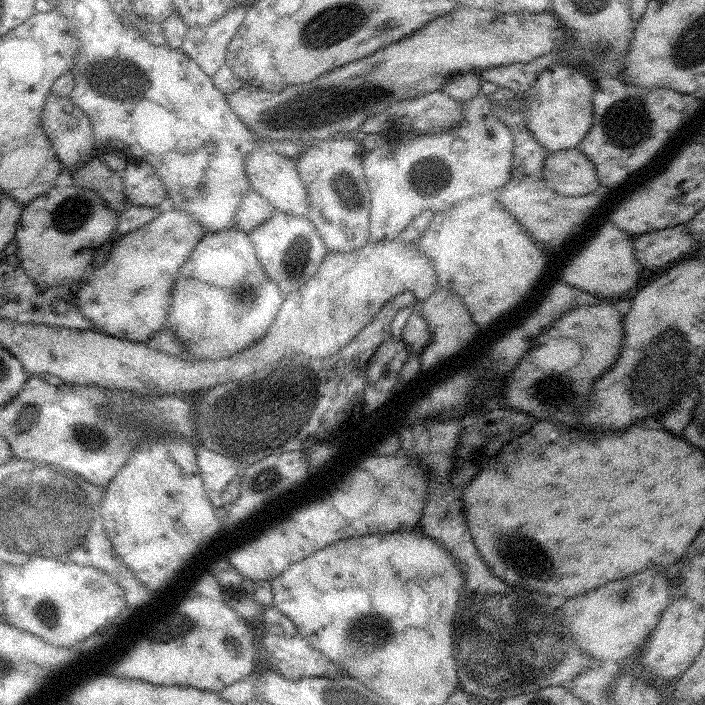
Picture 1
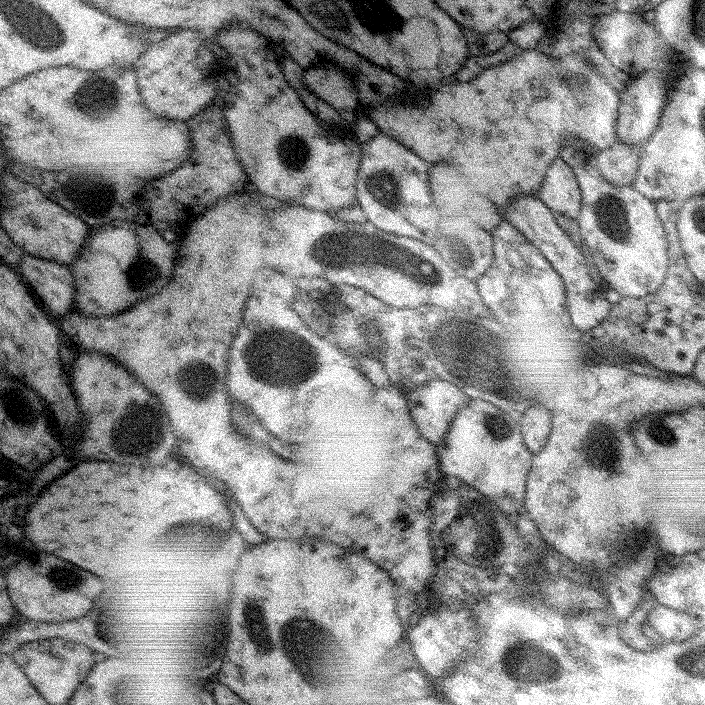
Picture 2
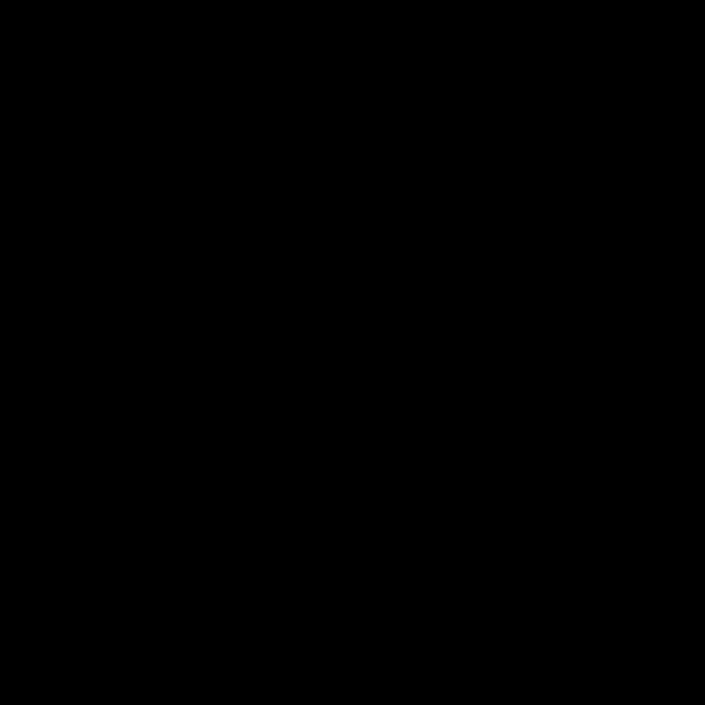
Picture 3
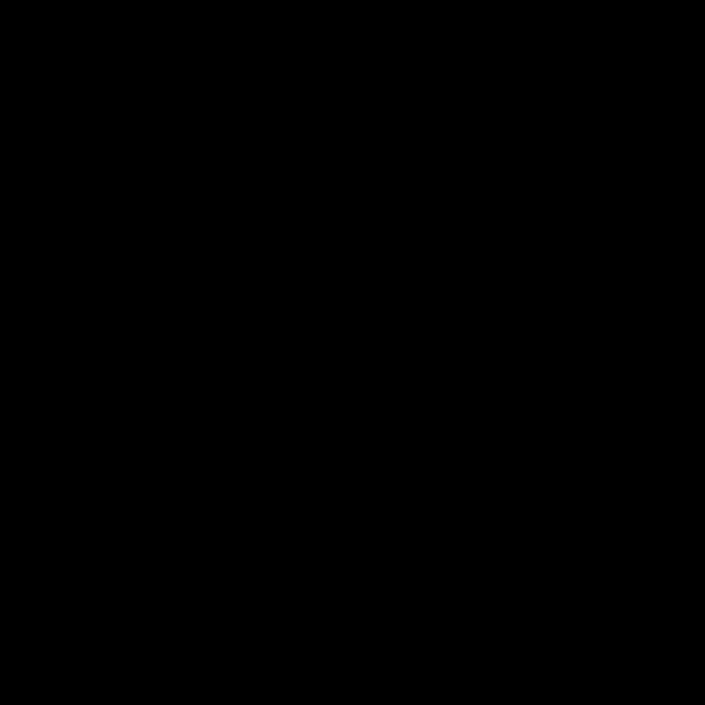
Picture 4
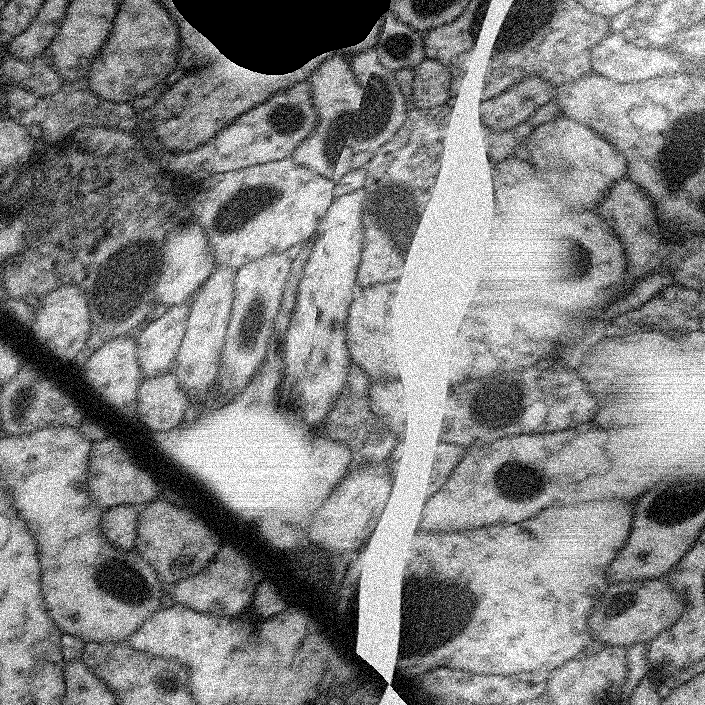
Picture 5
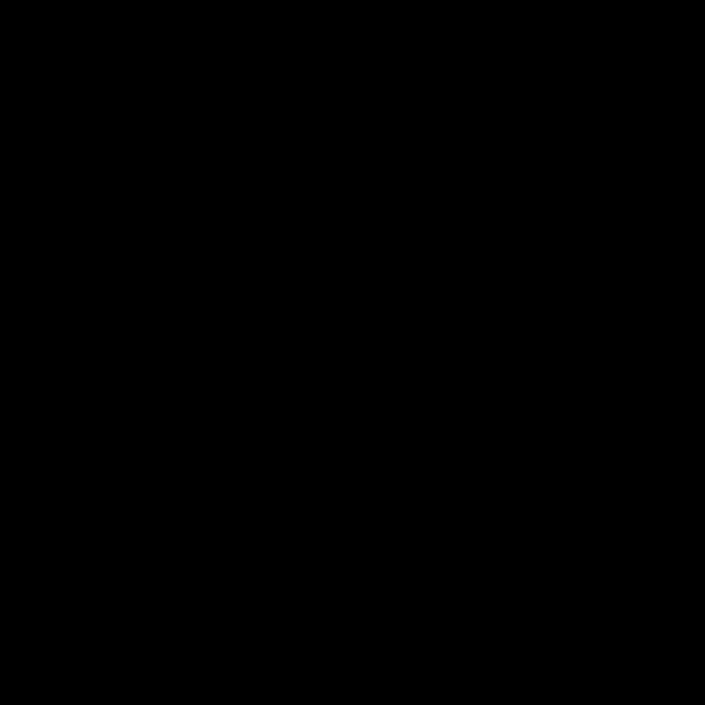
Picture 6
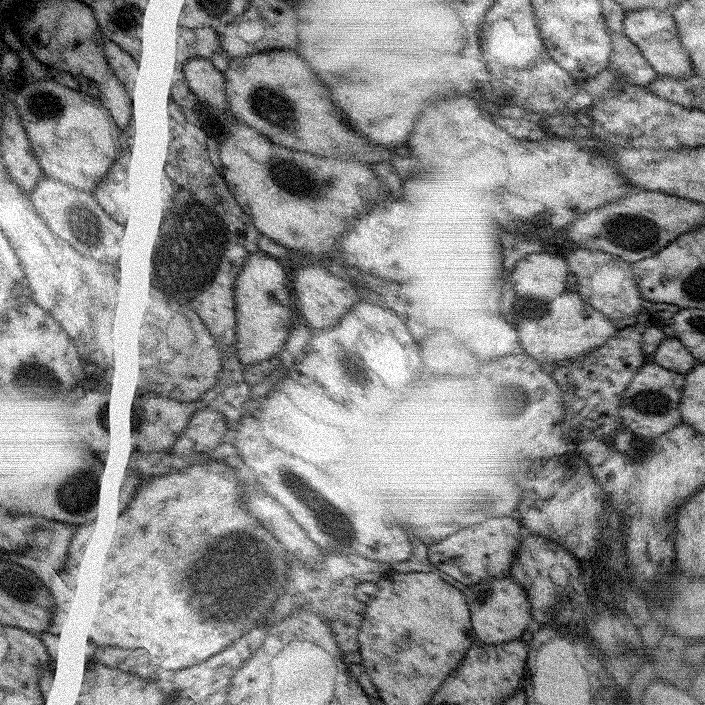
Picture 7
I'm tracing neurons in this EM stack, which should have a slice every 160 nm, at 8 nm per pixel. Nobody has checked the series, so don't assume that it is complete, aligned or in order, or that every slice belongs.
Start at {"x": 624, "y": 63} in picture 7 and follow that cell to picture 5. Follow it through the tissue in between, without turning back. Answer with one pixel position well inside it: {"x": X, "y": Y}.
{"x": 36, "y": 41}

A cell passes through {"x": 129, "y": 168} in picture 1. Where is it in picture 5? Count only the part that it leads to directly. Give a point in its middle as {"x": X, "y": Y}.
{"x": 61, "y": 329}

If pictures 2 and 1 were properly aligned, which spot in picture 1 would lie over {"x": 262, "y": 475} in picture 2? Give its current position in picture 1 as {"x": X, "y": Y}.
{"x": 407, "y": 461}

